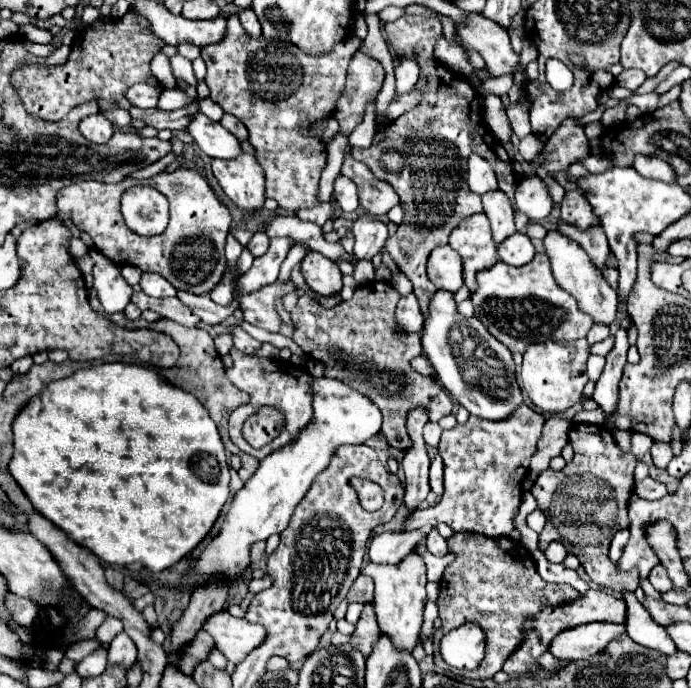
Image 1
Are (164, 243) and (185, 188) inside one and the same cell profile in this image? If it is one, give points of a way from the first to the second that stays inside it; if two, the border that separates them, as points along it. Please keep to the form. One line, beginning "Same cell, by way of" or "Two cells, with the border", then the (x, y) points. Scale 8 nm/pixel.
Same cell, by way of (181, 217)

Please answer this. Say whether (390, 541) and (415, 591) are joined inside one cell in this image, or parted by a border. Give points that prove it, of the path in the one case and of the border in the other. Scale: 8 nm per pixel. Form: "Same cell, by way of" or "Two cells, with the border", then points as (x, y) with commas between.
Two cells, with the border (367, 561), (371, 561), (375, 564), (384, 565), (396, 564), (402, 562), (403, 558), (406, 558), (407, 554), (410, 554), (411, 550), (416, 547)

